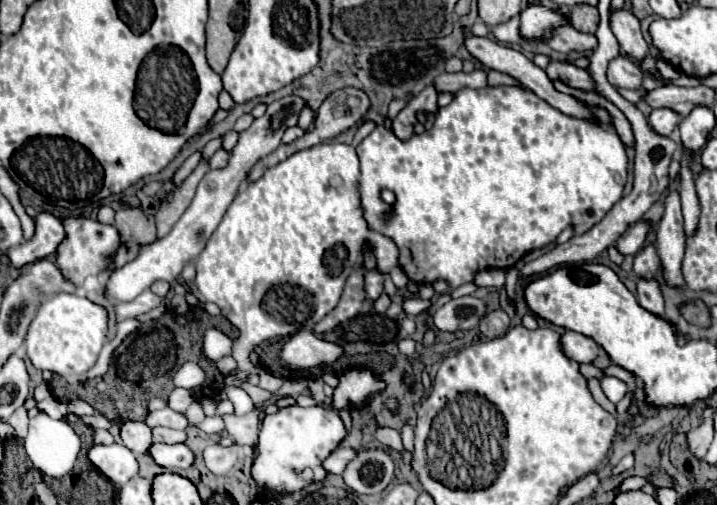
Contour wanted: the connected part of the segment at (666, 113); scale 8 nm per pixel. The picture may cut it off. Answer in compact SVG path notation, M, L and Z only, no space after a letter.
M654 108L648 120L650 120L650 126L658 134L670 136L676 130L676 126L678 126L680 116L678 116L678 112L670 112L670 108Z

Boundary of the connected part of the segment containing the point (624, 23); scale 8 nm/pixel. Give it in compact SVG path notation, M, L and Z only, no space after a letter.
M610 10L610 30L616 36L620 48L626 50L632 58L640 60L648 54L648 46L640 32L640 22L632 10Z

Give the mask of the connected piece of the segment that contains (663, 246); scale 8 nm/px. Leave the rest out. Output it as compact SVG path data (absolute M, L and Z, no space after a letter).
M674 190L666 198L666 212L656 228L656 248L660 254L662 264L662 276L668 286L682 288L684 276L682 276L682 258L684 258L684 222L682 222L682 210L680 210L680 194Z

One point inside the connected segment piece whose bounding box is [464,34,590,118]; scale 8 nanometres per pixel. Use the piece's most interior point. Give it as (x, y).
(491, 54)

